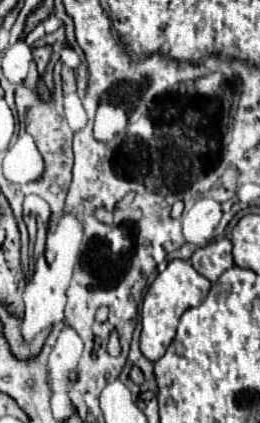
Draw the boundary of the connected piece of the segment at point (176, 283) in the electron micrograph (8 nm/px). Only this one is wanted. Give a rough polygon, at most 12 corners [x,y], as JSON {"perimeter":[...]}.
{"perimeter":[[171,260],[141,308],[141,352],[169,348],[179,318],[211,282],[189,260]]}

